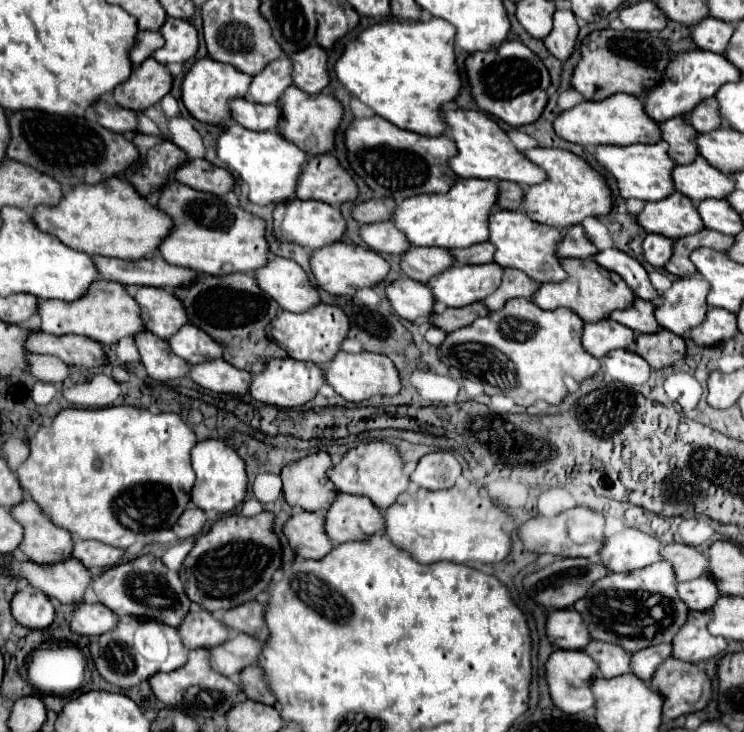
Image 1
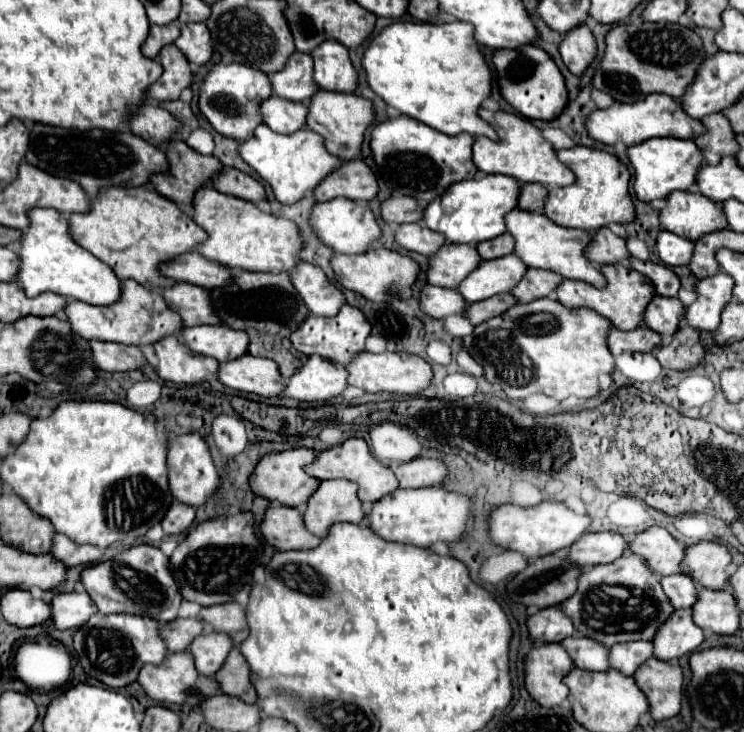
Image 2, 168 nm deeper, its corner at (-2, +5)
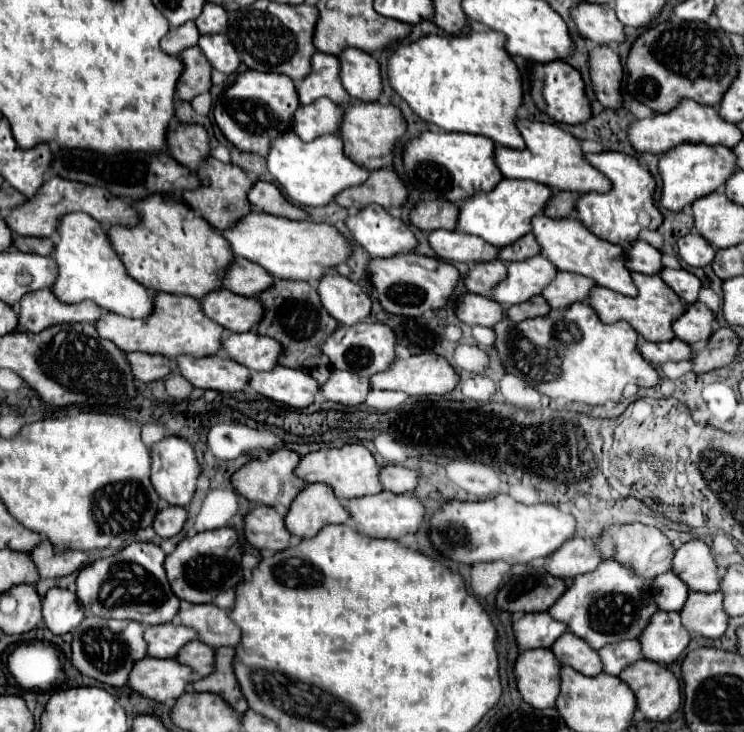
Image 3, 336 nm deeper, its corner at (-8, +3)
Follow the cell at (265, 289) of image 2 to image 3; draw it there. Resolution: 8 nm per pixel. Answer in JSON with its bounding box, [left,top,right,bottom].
[255,279,339,383]

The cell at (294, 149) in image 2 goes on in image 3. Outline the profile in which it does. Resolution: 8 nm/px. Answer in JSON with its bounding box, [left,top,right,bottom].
[267,131,369,207]

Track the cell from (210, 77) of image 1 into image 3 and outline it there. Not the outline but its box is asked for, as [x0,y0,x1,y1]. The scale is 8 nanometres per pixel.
[215,71,297,157]

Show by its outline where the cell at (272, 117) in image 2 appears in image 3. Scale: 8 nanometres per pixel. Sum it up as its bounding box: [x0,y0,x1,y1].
[293,97,341,141]

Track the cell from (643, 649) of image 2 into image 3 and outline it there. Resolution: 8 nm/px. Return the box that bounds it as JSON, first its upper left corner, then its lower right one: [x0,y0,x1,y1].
[597,641,641,675]

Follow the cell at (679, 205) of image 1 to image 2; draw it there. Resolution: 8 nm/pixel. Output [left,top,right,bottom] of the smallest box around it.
[659,191,727,241]

